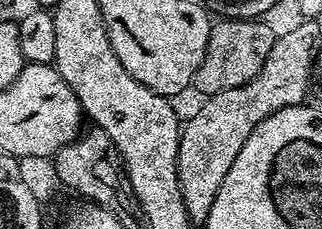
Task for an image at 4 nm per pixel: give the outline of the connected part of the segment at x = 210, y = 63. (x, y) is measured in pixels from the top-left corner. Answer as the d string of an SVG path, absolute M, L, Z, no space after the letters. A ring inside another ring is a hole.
M262 19L214 20L209 27L207 51L203 63L199 63L199 71L195 71L192 88L205 97L213 97L219 91L231 91L231 87L251 83L251 79L263 71L263 63L267 63L267 55L271 55L271 47L277 38Z

